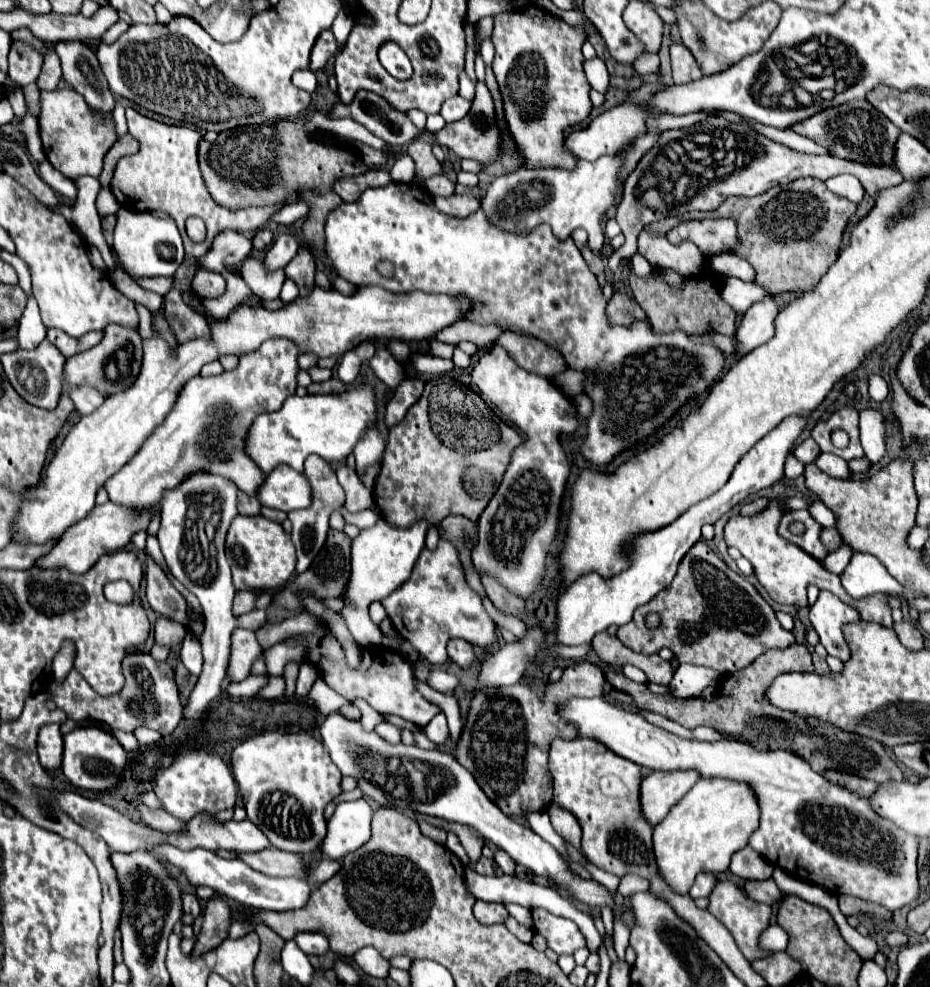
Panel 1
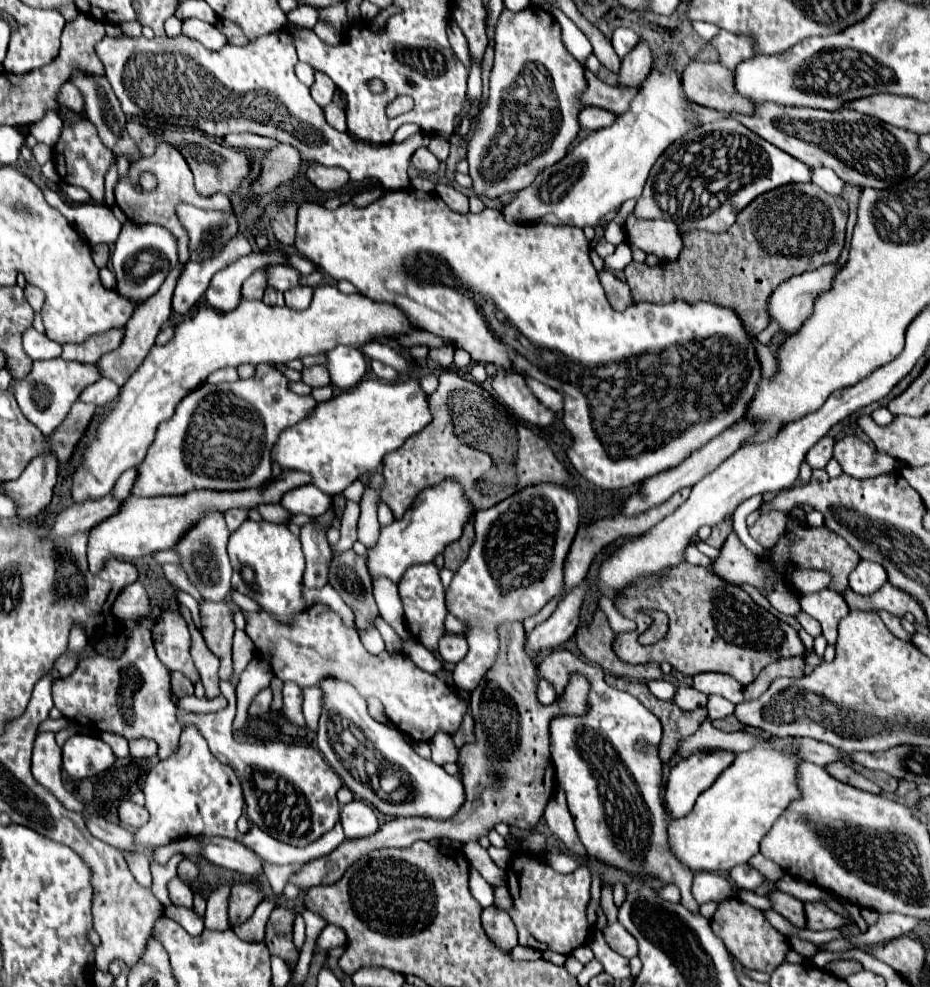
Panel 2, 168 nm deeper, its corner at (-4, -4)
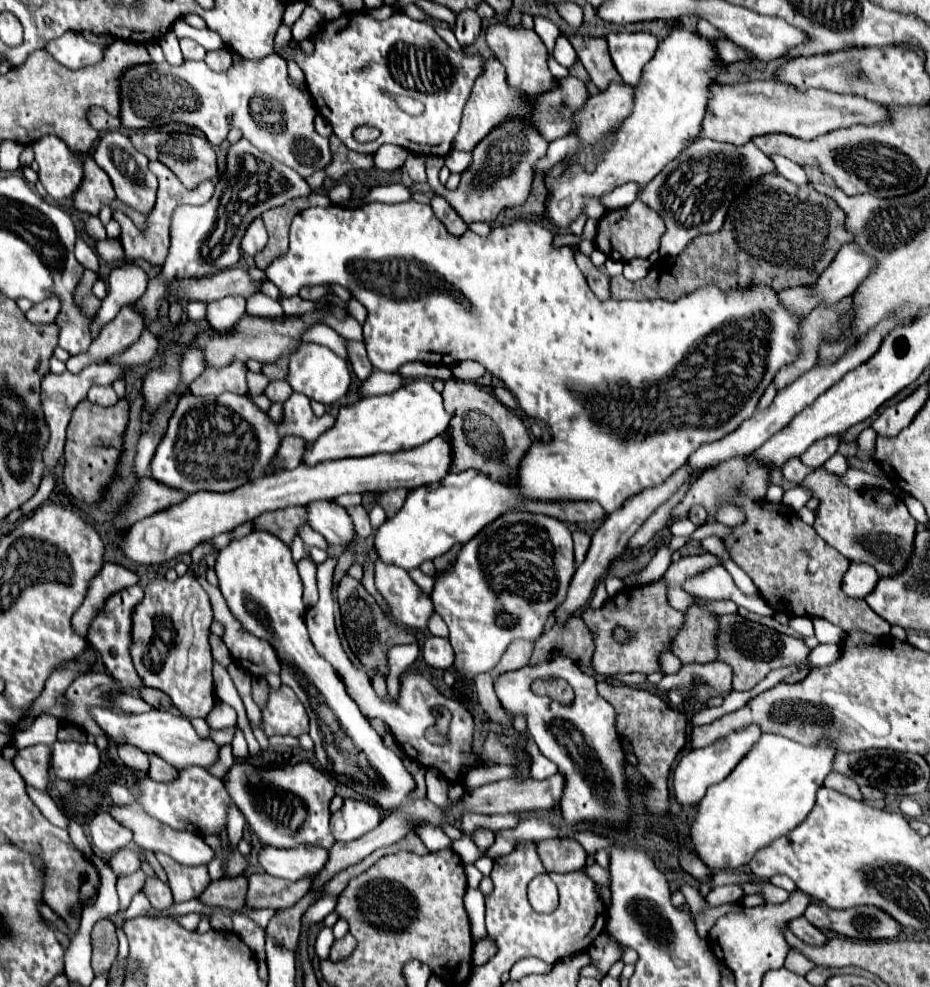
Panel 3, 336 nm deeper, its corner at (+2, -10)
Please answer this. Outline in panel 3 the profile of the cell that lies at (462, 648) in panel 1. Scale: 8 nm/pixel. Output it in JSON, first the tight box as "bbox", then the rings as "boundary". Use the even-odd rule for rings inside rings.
{"bbox":[423,635,453,669],"boundary":[[[429,635],[423,645],[423,659],[435,669],[449,669],[453,665],[453,647],[449,639]]]}

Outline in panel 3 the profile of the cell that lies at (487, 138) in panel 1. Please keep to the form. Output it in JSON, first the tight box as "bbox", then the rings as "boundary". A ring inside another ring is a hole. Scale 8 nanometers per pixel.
{"bbox":[453,11,481,45],"boundary":[[[461,11],[457,15],[453,33],[457,41],[461,41],[461,45],[473,45],[479,31],[481,31],[481,17],[477,15],[477,11]]]}

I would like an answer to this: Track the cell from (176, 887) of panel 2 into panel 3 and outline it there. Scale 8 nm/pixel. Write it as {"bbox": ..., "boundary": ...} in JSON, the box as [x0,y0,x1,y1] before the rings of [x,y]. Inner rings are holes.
{"bbox":[141,877,173,909],"boundary":[[[147,877],[143,887],[141,887],[141,891],[145,893],[145,897],[149,899],[151,907],[155,907],[155,909],[167,909],[173,903],[173,895],[171,895],[169,885],[161,883],[155,877]]]}

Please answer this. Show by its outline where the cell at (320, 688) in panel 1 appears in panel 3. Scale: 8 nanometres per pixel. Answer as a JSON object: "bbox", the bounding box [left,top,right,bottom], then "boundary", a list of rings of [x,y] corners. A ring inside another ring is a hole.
{"bbox":[261,685,309,737],"boundary":[[[281,685],[277,691],[269,687],[269,699],[265,707],[261,709],[263,721],[261,729],[267,737],[273,735],[293,735],[299,737],[303,733],[309,733],[309,717],[305,713],[305,707],[295,697],[293,689],[287,685]]]}

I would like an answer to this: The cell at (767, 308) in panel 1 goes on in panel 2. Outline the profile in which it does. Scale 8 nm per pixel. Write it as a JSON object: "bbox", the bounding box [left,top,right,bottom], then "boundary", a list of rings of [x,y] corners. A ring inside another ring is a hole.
{"bbox":[767,263,837,333],"boundary":[[[831,263],[821,269],[791,277],[783,285],[779,285],[775,293],[771,293],[771,299],[767,301],[769,319],[779,325],[779,331],[795,333],[811,315],[813,299],[821,291],[829,289],[835,275],[837,265]]]}

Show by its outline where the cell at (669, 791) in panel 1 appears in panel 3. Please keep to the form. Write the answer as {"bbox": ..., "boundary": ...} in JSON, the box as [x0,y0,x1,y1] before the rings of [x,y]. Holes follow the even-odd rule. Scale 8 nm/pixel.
{"bbox":[673,725,763,805],"boundary":[[[747,725],[745,729],[731,733],[731,735],[723,737],[721,741],[715,741],[715,743],[709,745],[709,747],[695,749],[695,751],[687,753],[687,755],[679,761],[679,765],[677,765],[677,769],[675,769],[675,777],[673,777],[673,787],[675,787],[675,797],[677,797],[677,801],[679,801],[681,805],[693,805],[693,803],[697,803],[711,785],[723,781],[723,779],[737,767],[737,763],[743,759],[743,755],[753,749],[753,745],[755,745],[757,739],[761,737],[761,733],[763,733],[763,731],[761,731],[759,725]]]}

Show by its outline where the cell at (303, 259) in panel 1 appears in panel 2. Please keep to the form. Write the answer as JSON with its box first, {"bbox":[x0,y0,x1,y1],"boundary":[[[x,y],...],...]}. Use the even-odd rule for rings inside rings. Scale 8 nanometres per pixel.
{"bbox":[267,267,301,291],"boundary":[[[271,267],[267,271],[267,277],[269,277],[269,285],[279,289],[279,291],[287,291],[287,289],[293,289],[293,287],[299,287],[299,279],[301,279],[301,273],[295,269],[295,267]]]}

